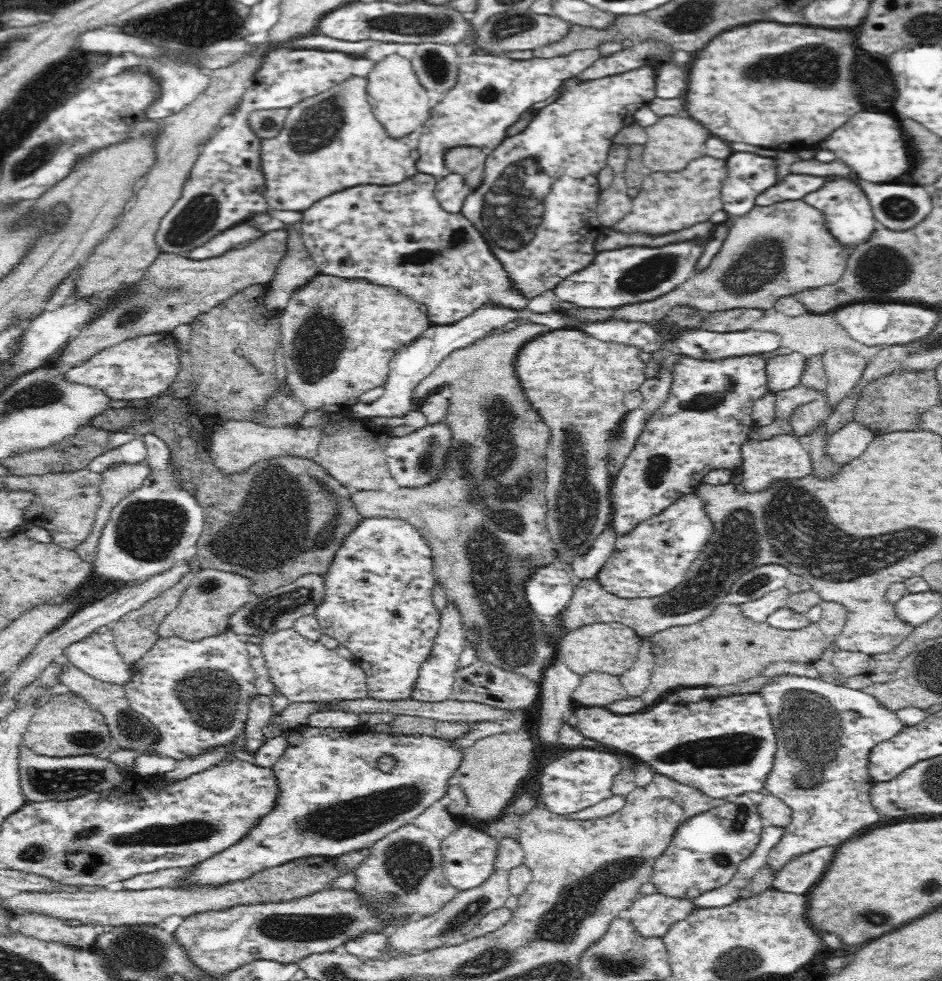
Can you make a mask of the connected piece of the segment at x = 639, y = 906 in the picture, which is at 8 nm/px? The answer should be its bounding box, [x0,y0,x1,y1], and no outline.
[628,894,697,938]

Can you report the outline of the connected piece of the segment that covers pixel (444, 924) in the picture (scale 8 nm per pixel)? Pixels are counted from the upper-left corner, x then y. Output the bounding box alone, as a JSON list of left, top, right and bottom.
[384,838,523,959]

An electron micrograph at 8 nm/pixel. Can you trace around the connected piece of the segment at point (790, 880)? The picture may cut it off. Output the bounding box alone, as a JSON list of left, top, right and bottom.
[772,847,837,895]

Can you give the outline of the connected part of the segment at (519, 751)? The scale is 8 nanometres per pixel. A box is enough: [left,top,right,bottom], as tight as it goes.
[456,724,534,824]

